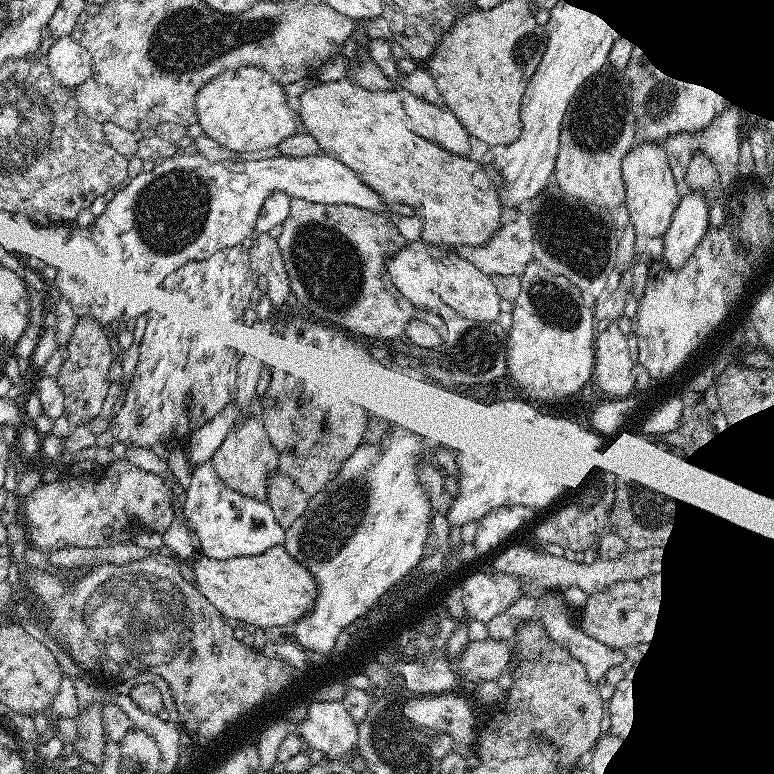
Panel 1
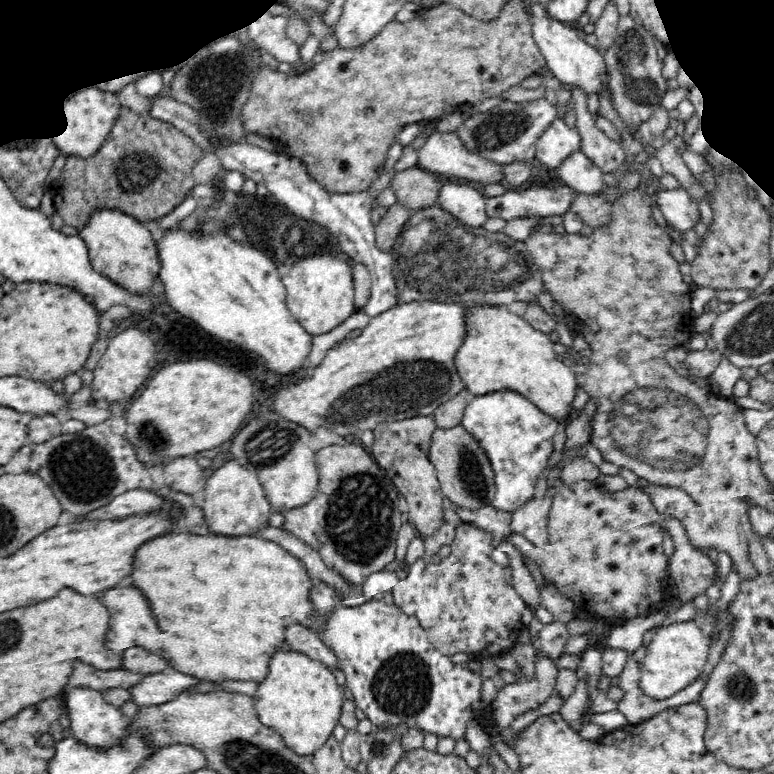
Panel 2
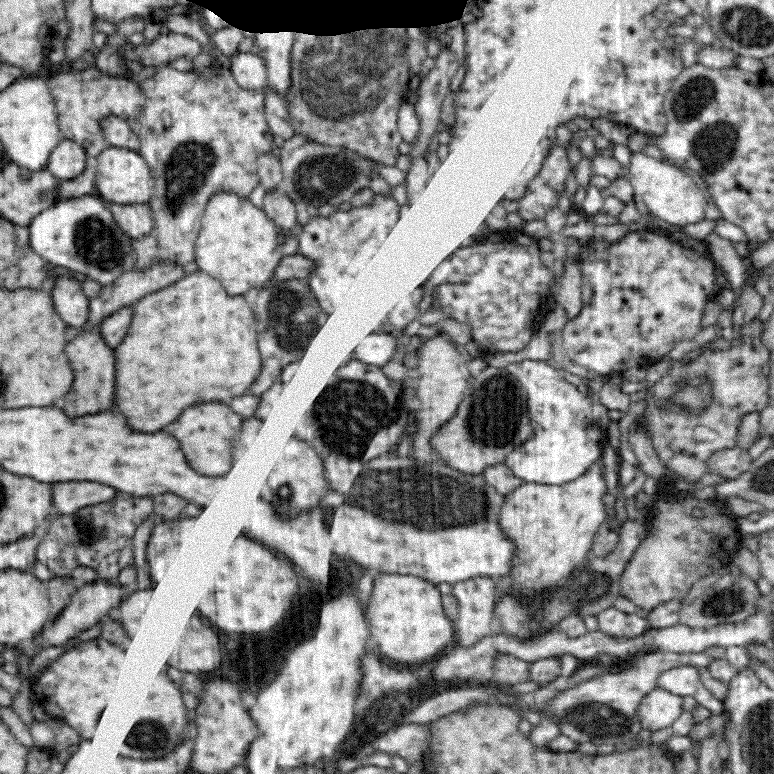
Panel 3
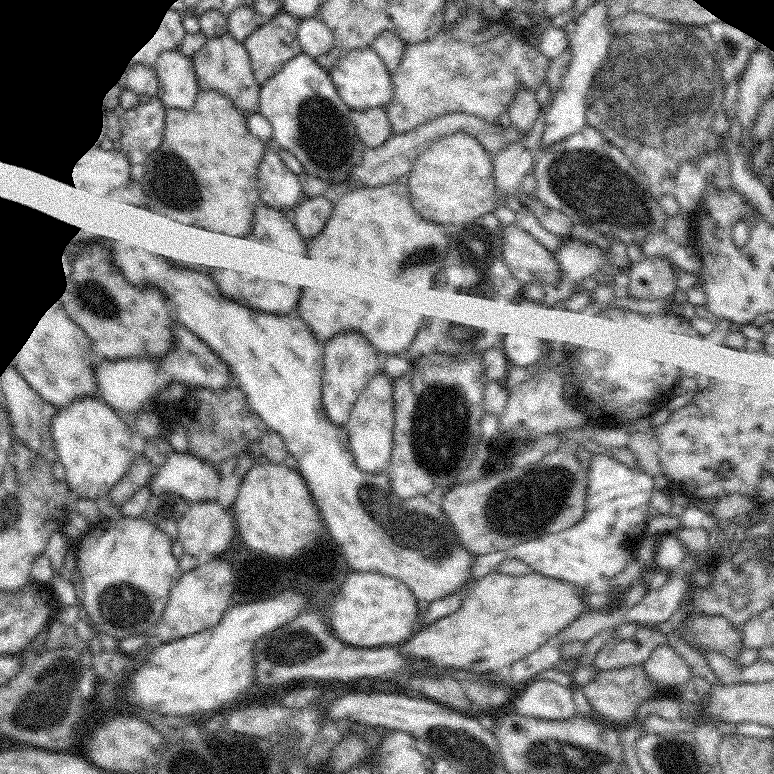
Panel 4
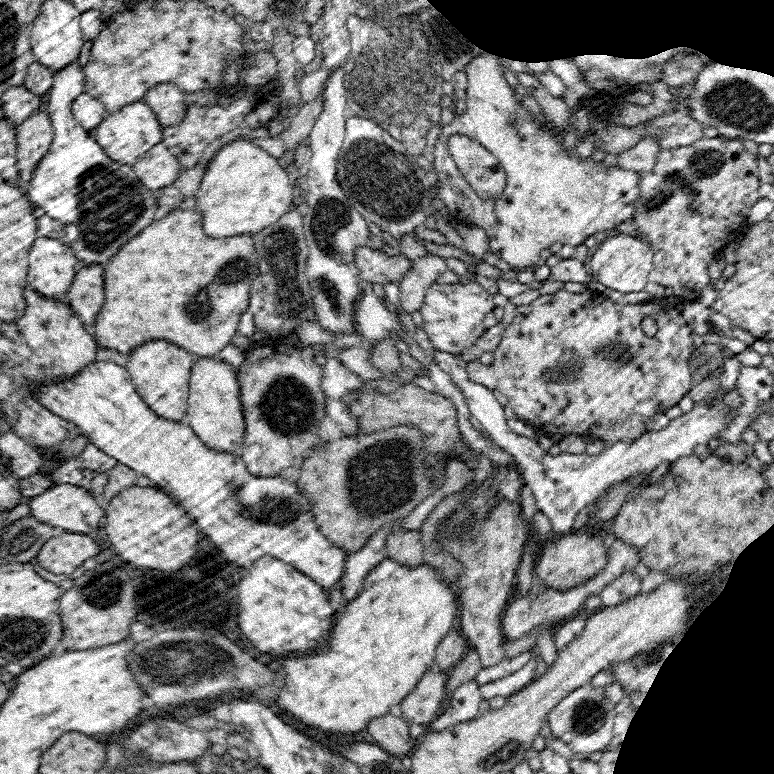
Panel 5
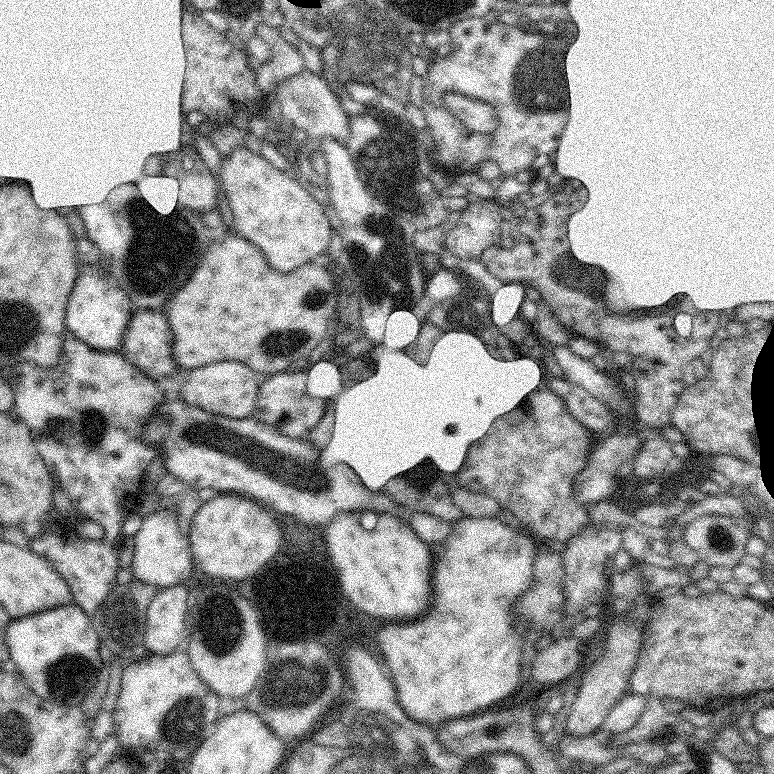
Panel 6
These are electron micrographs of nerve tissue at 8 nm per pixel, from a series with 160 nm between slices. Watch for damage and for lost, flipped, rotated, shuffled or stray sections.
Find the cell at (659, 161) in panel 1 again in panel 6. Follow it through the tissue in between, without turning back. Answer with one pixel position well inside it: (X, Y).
(61, 658)

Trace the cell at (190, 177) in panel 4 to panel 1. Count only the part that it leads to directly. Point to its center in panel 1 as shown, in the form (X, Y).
(485, 68)

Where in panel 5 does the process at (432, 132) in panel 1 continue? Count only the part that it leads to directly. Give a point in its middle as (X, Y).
(52, 342)

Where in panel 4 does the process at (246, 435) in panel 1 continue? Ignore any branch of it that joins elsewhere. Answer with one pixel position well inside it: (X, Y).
(503, 511)

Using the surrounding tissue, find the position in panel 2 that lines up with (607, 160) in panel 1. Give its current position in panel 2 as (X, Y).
(10, 497)

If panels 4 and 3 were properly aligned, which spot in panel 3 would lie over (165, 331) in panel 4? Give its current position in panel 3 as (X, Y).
(39, 488)

